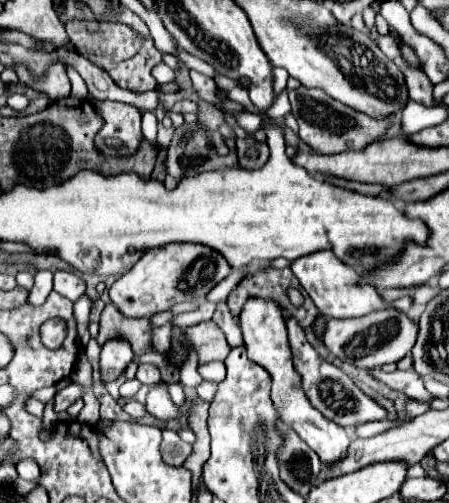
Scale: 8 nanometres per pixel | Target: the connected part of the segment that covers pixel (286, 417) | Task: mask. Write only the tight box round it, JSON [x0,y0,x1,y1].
[239,296,351,466]

